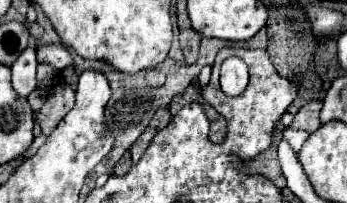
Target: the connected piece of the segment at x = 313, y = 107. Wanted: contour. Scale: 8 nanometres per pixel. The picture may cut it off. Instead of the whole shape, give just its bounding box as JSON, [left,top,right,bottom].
[292,101,322,133]

